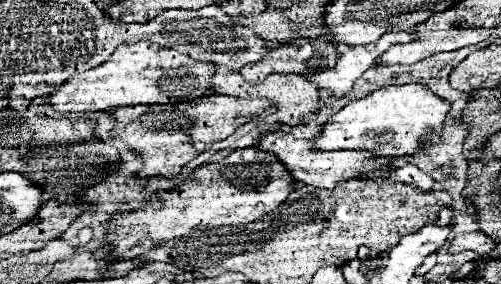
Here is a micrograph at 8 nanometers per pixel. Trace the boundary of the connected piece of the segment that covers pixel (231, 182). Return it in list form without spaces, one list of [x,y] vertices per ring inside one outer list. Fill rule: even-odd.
[[[253,147],[237,149],[227,159],[223,159],[219,163],[203,165],[203,167],[195,169],[193,173],[189,173],[187,181],[181,185],[181,189],[157,193],[157,195],[153,195],[153,197],[157,197],[155,201],[147,201],[147,205],[143,205],[137,211],[115,213],[109,223],[109,241],[113,245],[111,259],[115,259],[115,261],[117,259],[135,259],[155,247],[165,245],[167,241],[171,241],[175,237],[185,237],[199,229],[213,229],[213,227],[221,227],[221,225],[235,225],[235,227],[247,225],[249,221],[255,221],[257,217],[279,207],[293,191],[291,183],[293,183],[293,177],[291,177],[291,173],[287,173],[287,169],[283,169],[283,163],[279,161],[279,157],[271,157],[271,153],[263,153],[261,149],[253,149]]]

